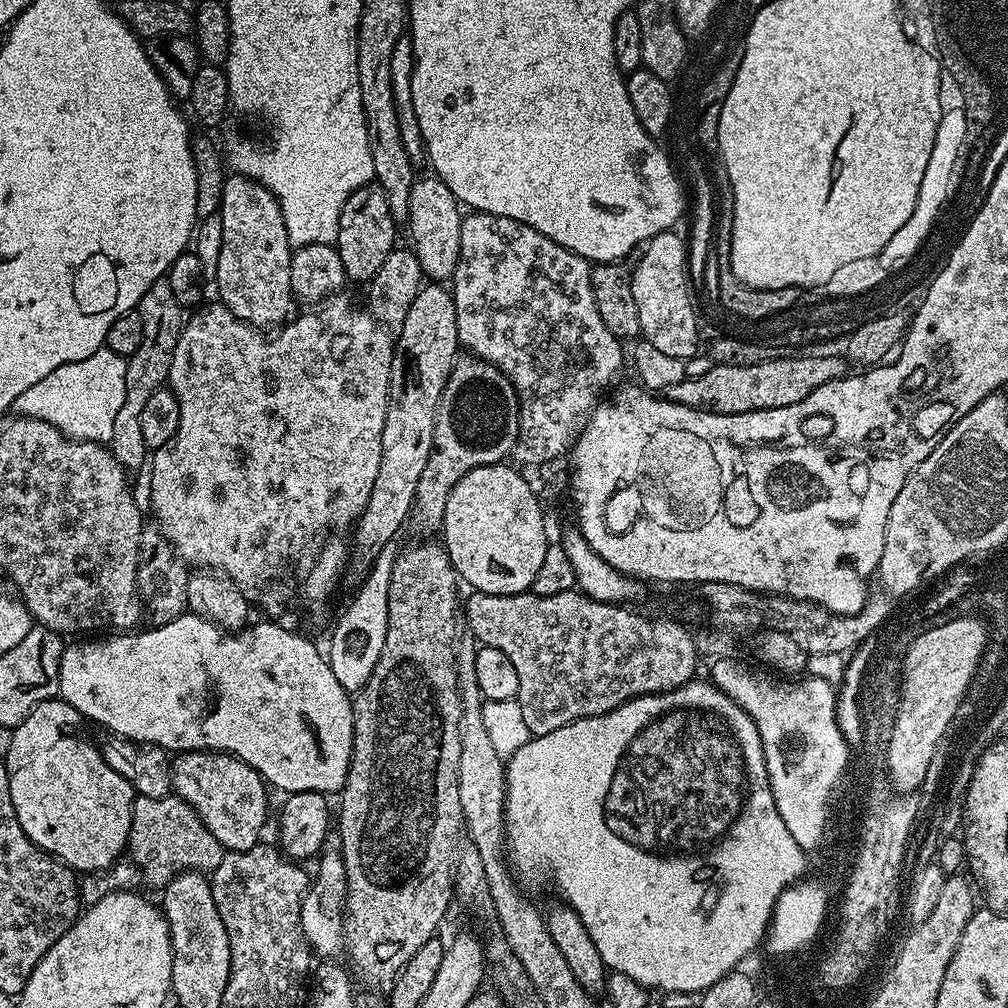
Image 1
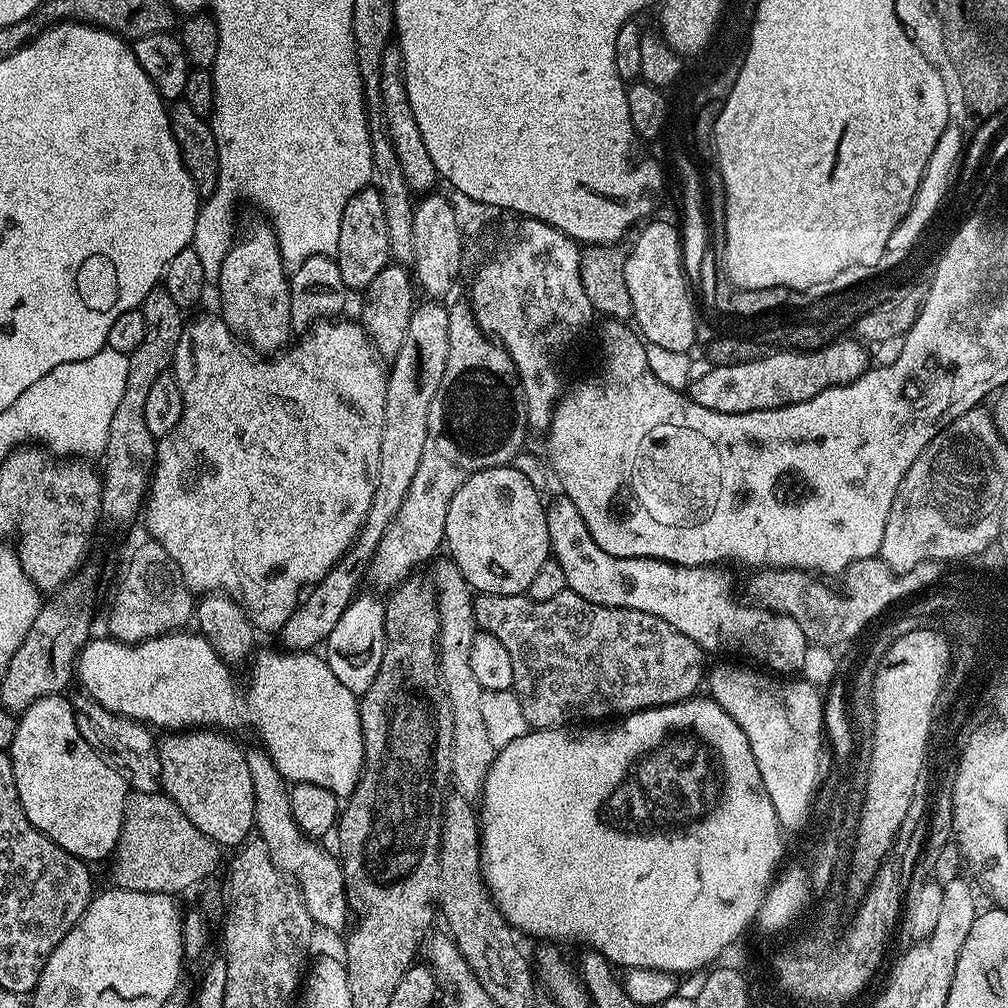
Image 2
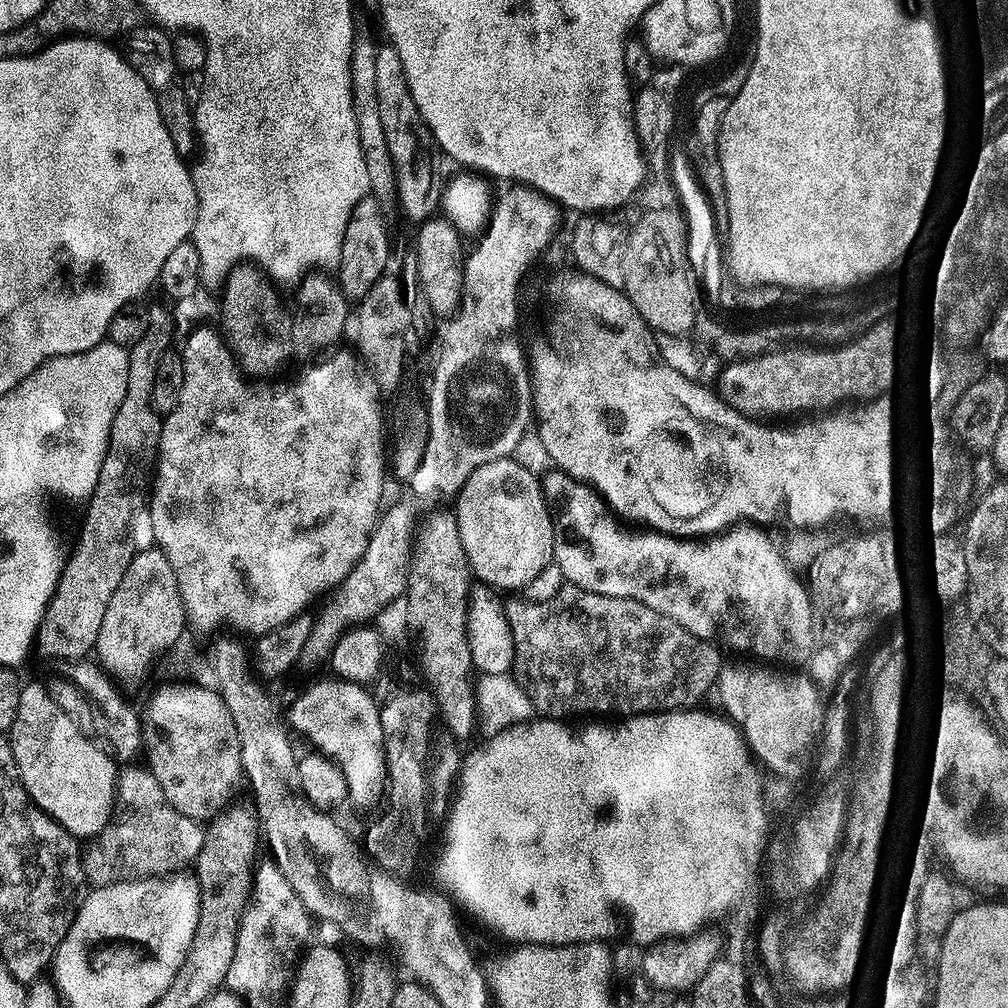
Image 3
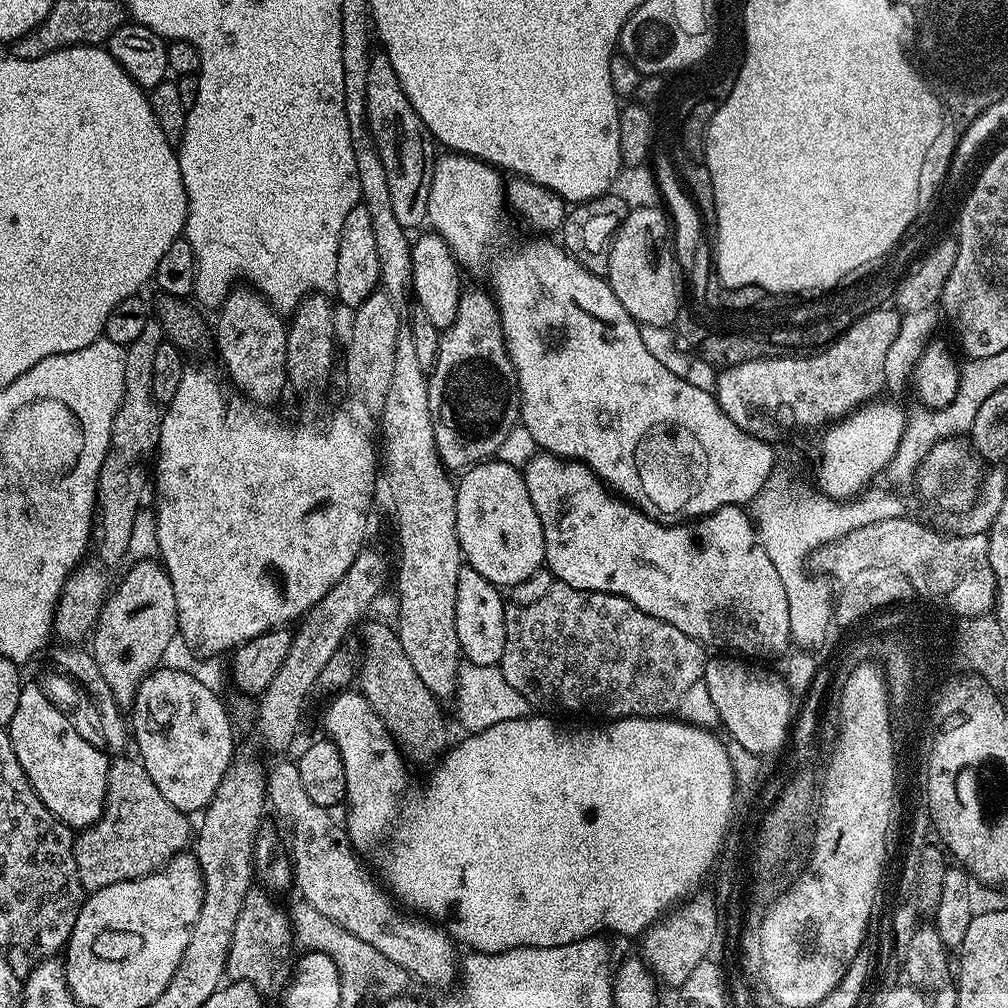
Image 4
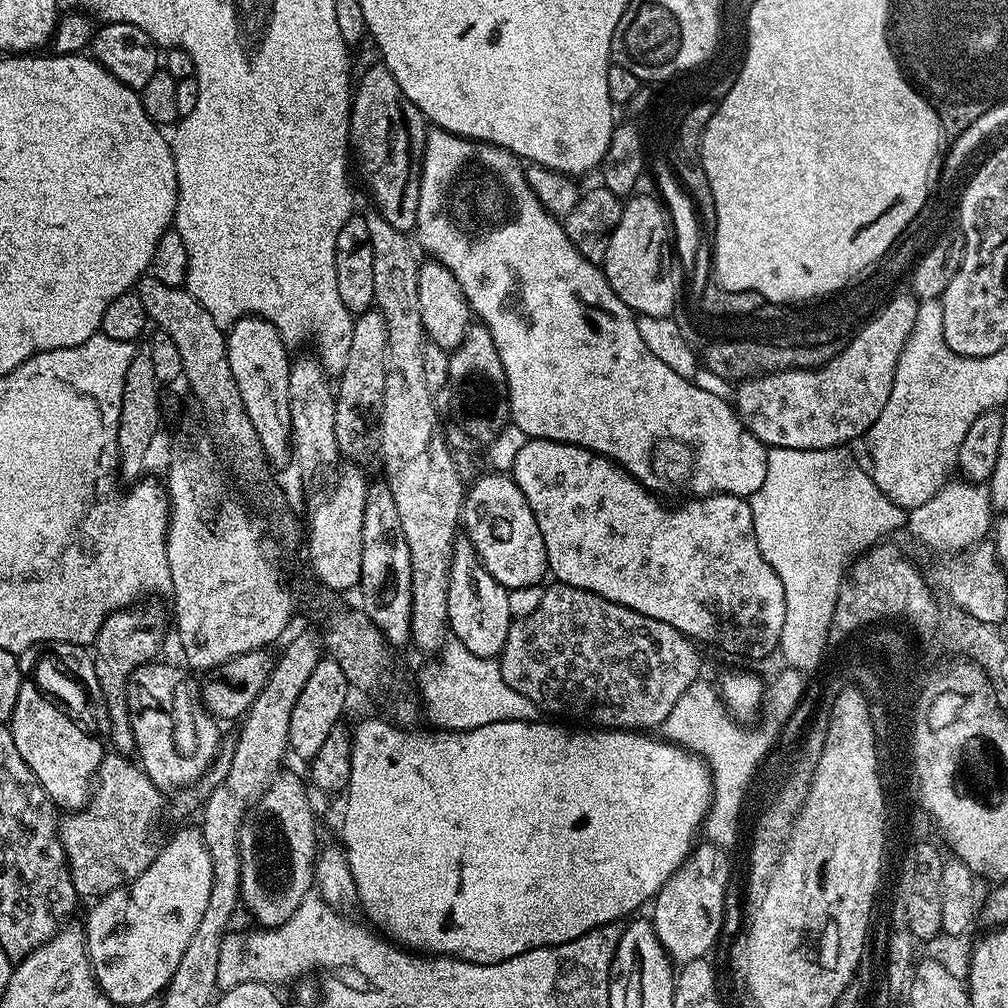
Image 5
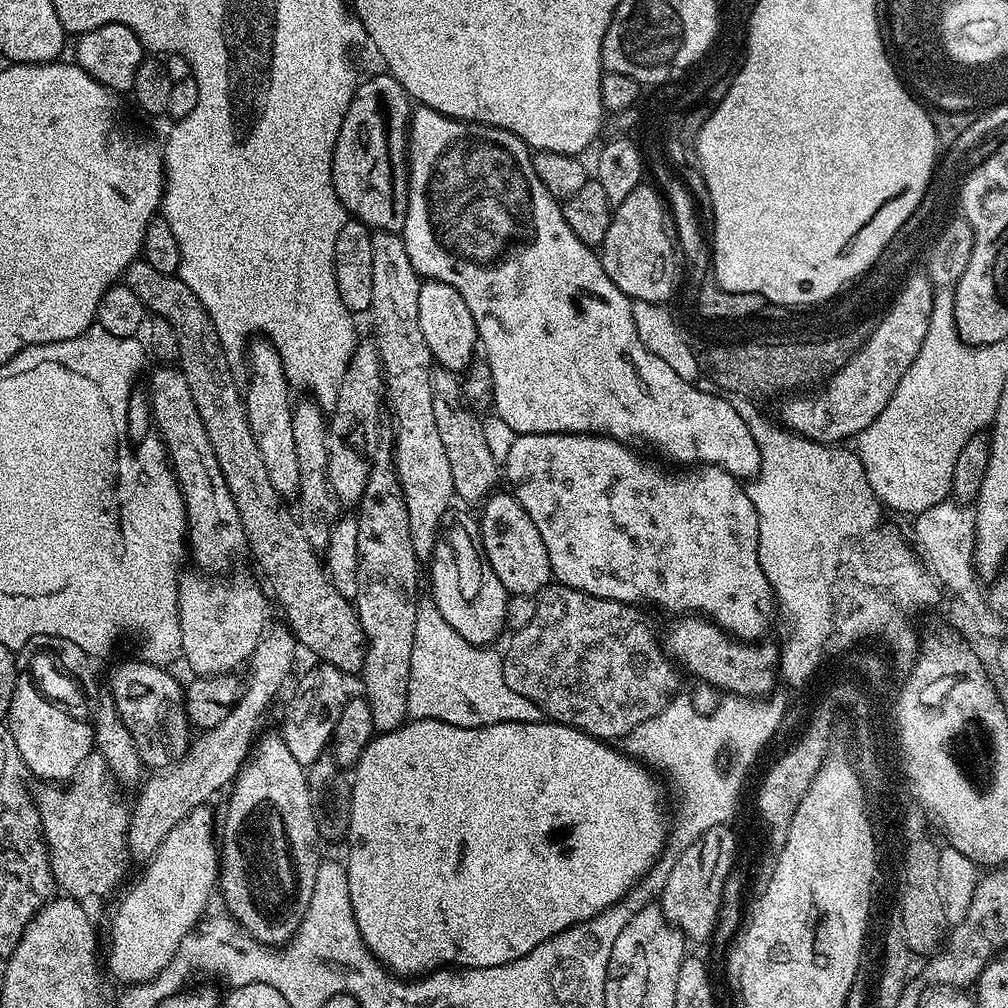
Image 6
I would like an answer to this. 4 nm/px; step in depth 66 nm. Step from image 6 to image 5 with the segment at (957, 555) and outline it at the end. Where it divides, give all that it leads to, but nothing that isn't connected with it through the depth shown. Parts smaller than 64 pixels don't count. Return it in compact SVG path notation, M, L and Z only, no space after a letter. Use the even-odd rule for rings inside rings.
M947 481L930 500L911 509L907 515L907 531L936 552L957 554L966 551L985 539L992 528L994 509L988 485L957 481Z

